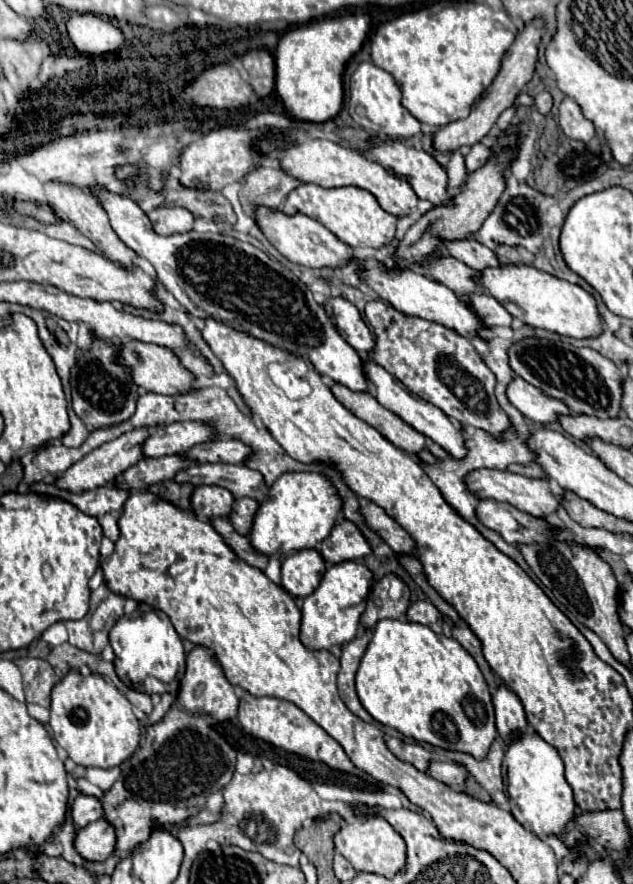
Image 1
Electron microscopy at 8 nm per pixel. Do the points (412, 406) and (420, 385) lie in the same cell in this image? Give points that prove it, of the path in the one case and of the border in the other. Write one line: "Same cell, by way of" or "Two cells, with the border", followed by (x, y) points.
Two cells, with the border (376, 364), (384, 367), (392, 376), (397, 377), (416, 396), (436, 405), (449, 419), (454, 420), (463, 428)

